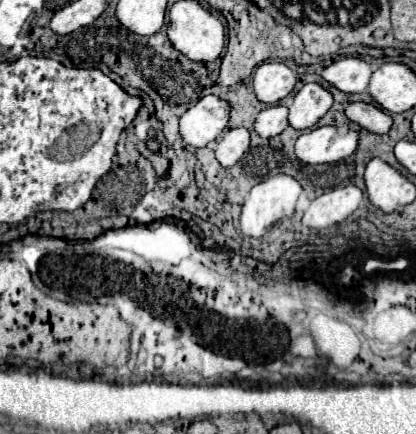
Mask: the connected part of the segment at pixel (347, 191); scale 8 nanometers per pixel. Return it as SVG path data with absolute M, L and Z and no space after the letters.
M356 185L336 187L316 197L304 213L304 225L310 229L326 229L344 221L362 203L364 193Z

